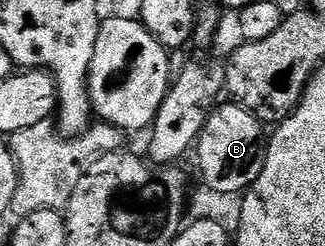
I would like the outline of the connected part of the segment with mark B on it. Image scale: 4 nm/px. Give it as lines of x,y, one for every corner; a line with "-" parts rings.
236,104
218,105
205,119
205,126
195,143
197,166
209,190
217,194
237,194
248,191
263,172
267,130
250,110

